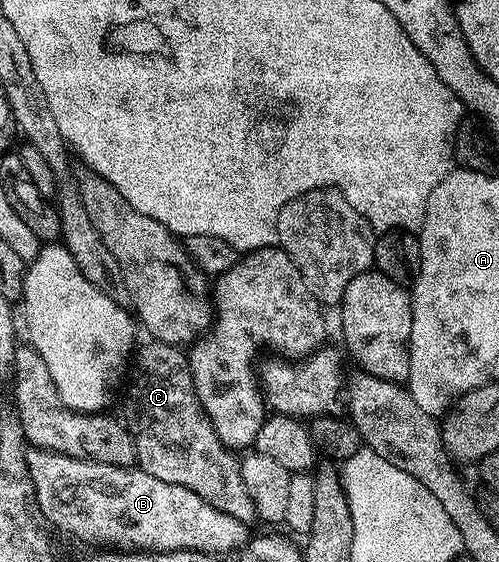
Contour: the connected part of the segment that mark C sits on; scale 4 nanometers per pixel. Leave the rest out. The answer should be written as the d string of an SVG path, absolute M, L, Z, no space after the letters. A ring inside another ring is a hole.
M146 340L132 354L126 390L124 425L134 445L137 469L196 492L200 500L250 524L256 515L244 488L239 455L216 436L194 391L189 357L179 347ZM130 382L130 387L129 386Z

